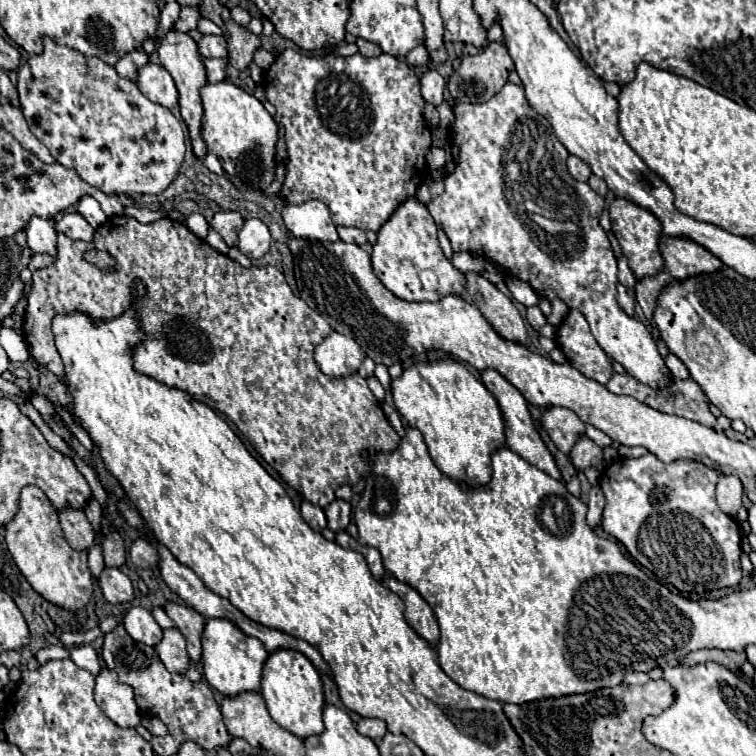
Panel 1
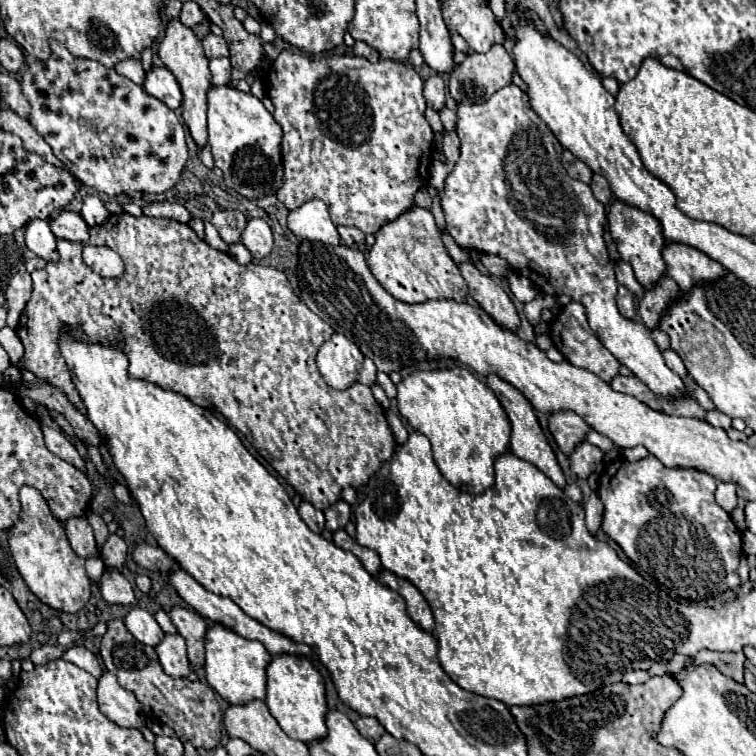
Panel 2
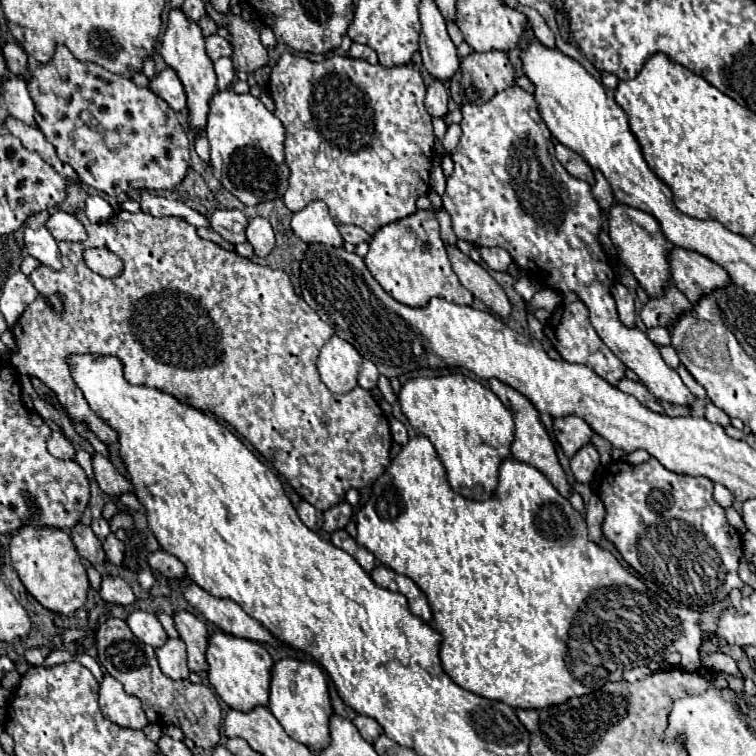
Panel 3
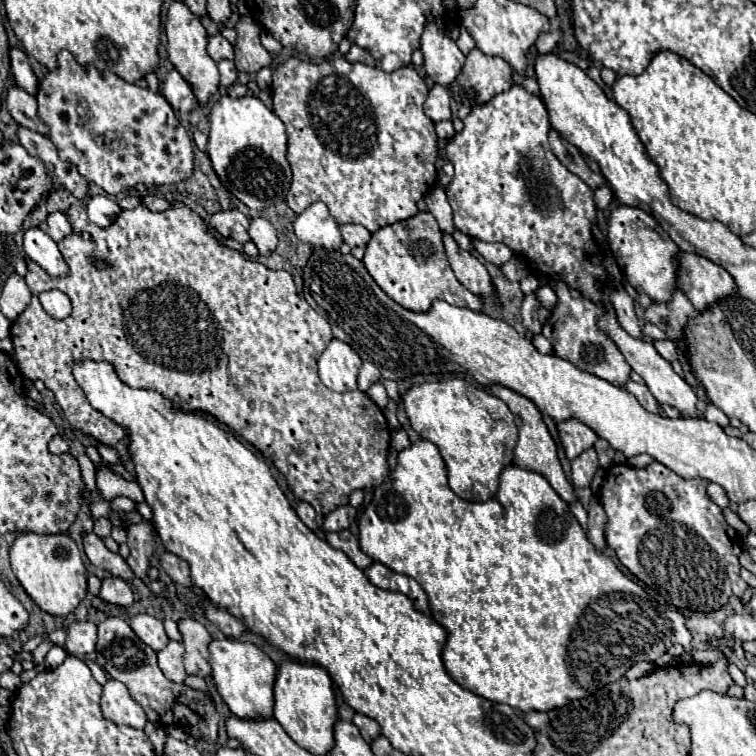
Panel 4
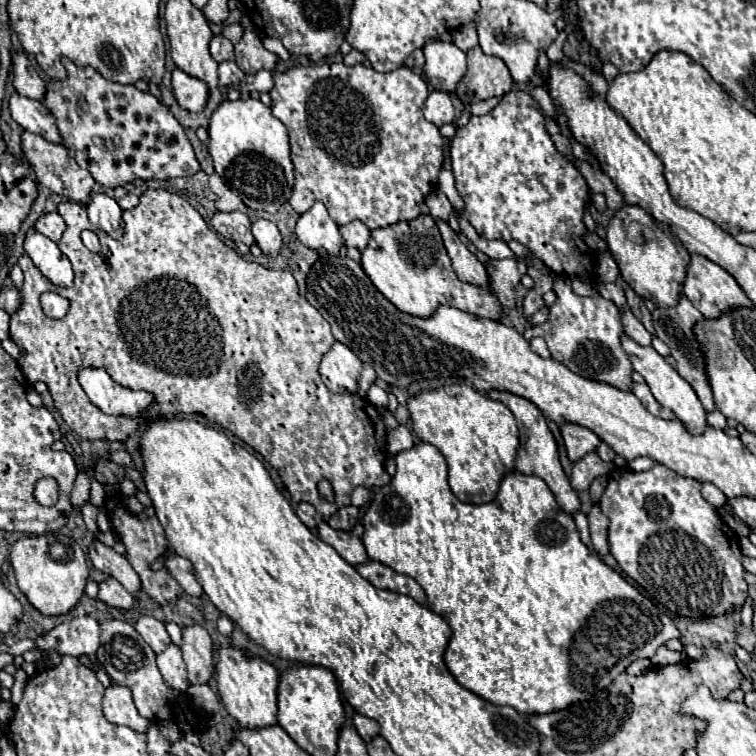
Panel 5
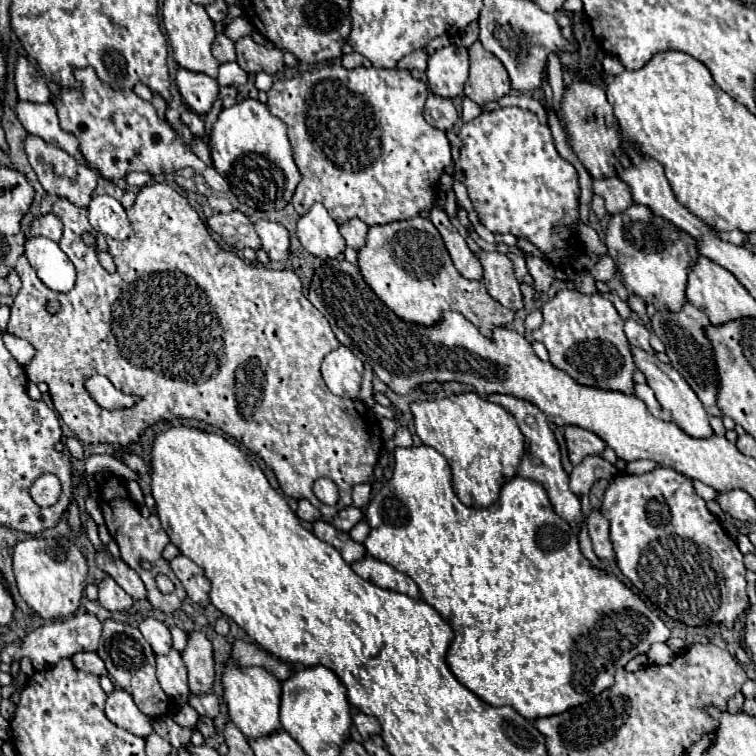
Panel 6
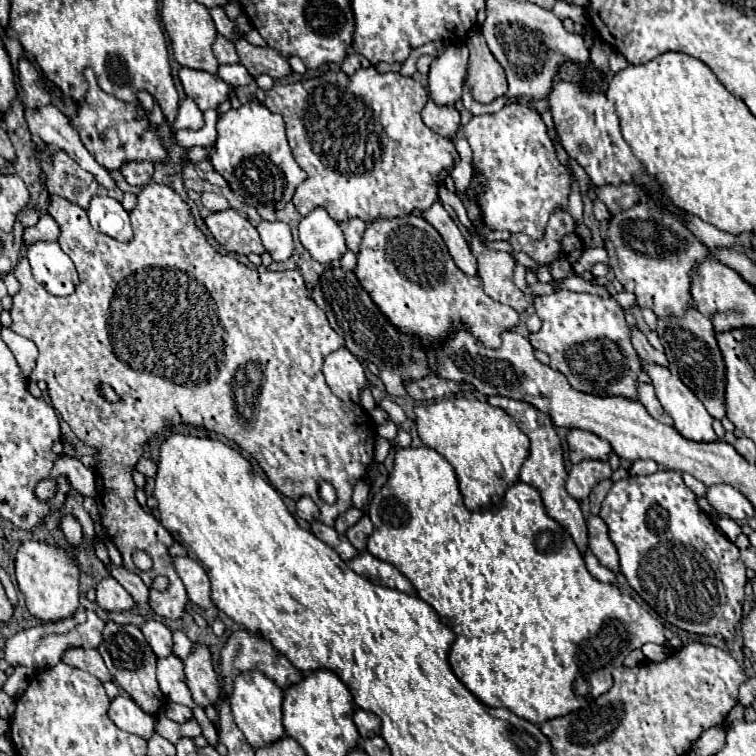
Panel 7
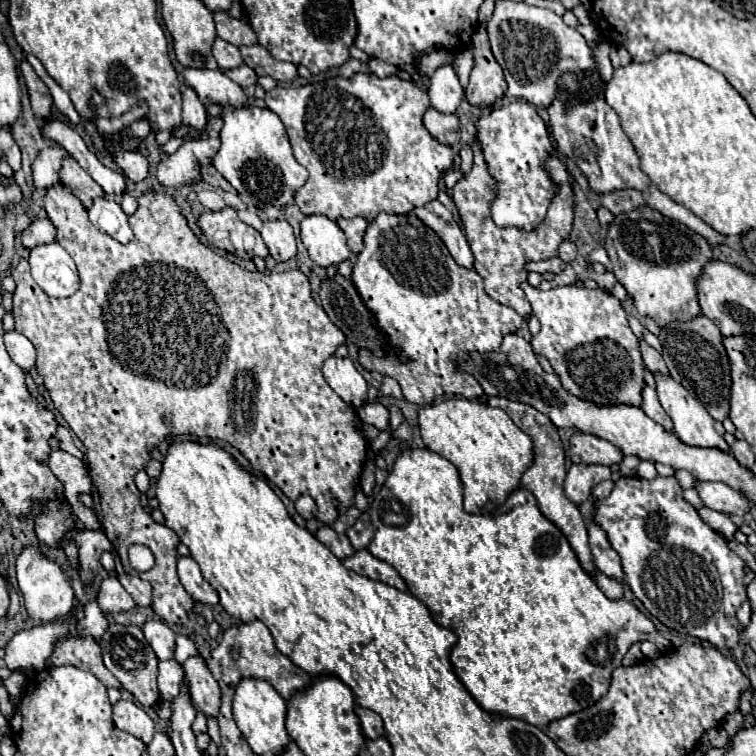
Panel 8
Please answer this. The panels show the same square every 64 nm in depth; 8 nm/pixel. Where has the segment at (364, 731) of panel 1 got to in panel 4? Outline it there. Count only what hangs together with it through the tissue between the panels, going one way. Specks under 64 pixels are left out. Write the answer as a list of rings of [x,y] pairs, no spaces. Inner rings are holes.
[[[356,714],[352,722],[358,726],[362,738],[364,738],[368,744],[380,736],[380,724],[378,724],[376,720],[372,720],[372,718],[364,716],[364,714]]]

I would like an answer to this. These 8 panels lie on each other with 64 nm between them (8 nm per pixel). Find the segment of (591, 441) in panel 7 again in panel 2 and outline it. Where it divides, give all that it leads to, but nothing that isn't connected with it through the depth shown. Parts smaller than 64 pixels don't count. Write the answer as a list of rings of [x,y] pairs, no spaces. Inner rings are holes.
[[[560,410],[548,416],[548,430],[554,436],[558,448],[570,456],[572,450],[584,442],[590,426],[576,414],[570,410]]]

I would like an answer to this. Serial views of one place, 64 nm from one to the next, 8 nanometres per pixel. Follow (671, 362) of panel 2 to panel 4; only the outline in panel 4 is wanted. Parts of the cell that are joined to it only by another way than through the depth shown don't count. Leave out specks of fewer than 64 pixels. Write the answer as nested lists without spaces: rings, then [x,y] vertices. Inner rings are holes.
[[[654,340],[654,346],[658,350],[658,354],[668,360],[668,362],[674,362],[678,360],[678,352],[676,352],[676,344],[672,340]]]

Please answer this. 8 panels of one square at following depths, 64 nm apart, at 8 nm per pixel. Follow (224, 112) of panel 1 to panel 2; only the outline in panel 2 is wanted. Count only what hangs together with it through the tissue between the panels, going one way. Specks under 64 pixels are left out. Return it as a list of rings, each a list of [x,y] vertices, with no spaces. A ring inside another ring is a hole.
[[[230,84],[212,86],[206,98],[208,98],[208,144],[212,148],[216,166],[224,174],[226,186],[246,198],[274,194],[282,186],[284,172],[280,160],[282,128],[276,124],[272,114],[256,96],[240,92]]]

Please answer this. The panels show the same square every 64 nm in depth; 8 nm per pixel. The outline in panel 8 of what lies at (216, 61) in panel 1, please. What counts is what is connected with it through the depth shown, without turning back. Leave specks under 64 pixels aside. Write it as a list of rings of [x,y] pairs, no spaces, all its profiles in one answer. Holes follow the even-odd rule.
[[[242,64],[242,66],[238,66],[238,68],[230,68],[230,70],[222,70],[232,82],[236,82],[236,84],[240,84],[242,88],[246,88],[246,86],[252,86],[252,84],[256,84],[256,72],[252,72],[252,68],[248,68],[246,64]]]

